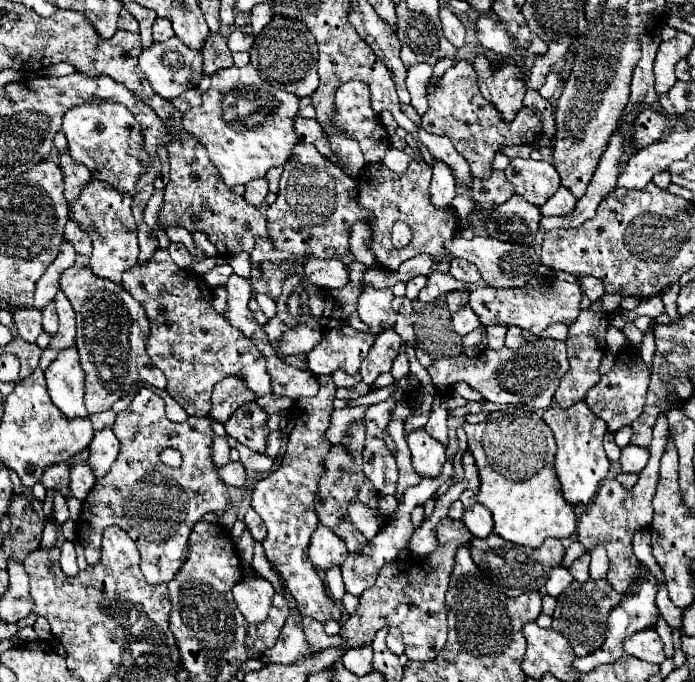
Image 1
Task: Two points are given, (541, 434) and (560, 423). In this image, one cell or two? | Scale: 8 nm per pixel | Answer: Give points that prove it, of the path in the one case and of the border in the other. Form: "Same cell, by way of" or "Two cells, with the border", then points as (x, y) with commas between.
Two cells, with the border (542, 417), (543, 421), (551, 428), (557, 444), (554, 464), (557, 477), (561, 482), (563, 497), (573, 506)

